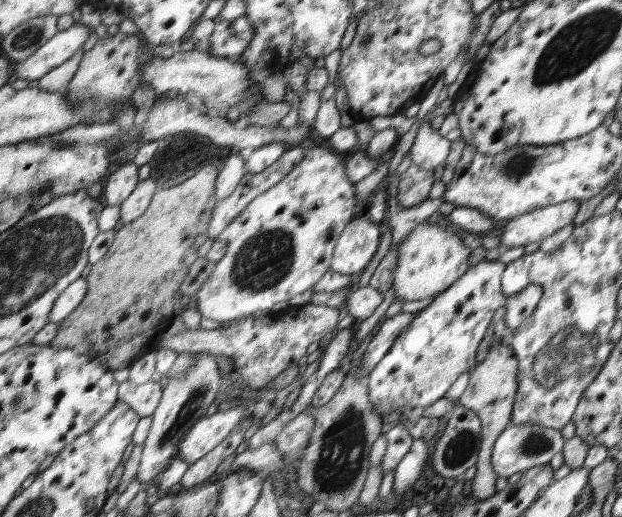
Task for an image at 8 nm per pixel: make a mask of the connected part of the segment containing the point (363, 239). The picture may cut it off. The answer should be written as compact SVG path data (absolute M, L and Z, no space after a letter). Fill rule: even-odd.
M367 215L356 218L340 234L330 269L344 275L362 271L374 257L378 239L380 229L376 222L370 222Z

